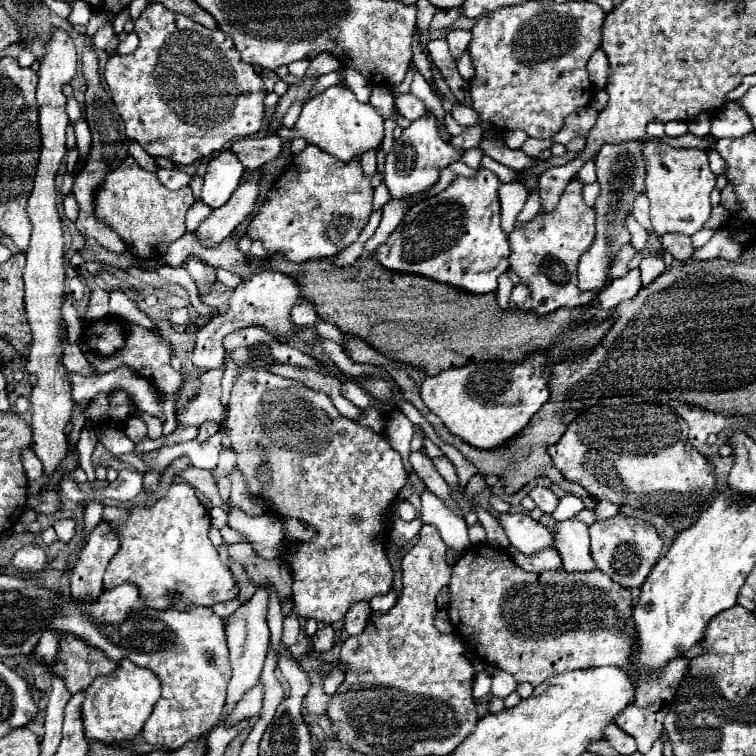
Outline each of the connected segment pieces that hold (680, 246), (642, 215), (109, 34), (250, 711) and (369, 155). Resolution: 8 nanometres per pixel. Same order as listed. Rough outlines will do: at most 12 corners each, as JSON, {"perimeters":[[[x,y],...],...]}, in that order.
{"perimeters":[[[682,234],[662,236],[666,252],[674,260],[690,260],[690,238]],[[644,194],[636,196],[630,214],[646,230],[648,218],[648,198]],[[112,24],[102,26],[92,38],[94,46],[104,50],[112,38]],[[258,682],[234,708],[234,716],[258,716],[262,684]],[[376,152],[362,154],[362,168],[368,176],[376,172]]]}

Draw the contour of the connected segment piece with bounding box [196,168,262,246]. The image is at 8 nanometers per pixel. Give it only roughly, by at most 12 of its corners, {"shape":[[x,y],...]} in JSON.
{"shape":[[260,168],[196,232],[206,246],[222,242],[248,220],[260,194]]}

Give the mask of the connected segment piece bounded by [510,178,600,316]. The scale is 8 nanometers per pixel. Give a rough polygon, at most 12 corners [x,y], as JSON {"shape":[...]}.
{"shape":[[572,178],[510,234],[510,270],[540,316],[588,306],[576,284],[596,212]]}

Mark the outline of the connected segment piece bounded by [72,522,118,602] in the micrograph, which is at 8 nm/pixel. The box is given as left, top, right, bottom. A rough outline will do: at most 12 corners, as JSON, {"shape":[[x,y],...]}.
{"shape":[[100,522],[72,574],[72,598],[92,602],[118,540]]}

